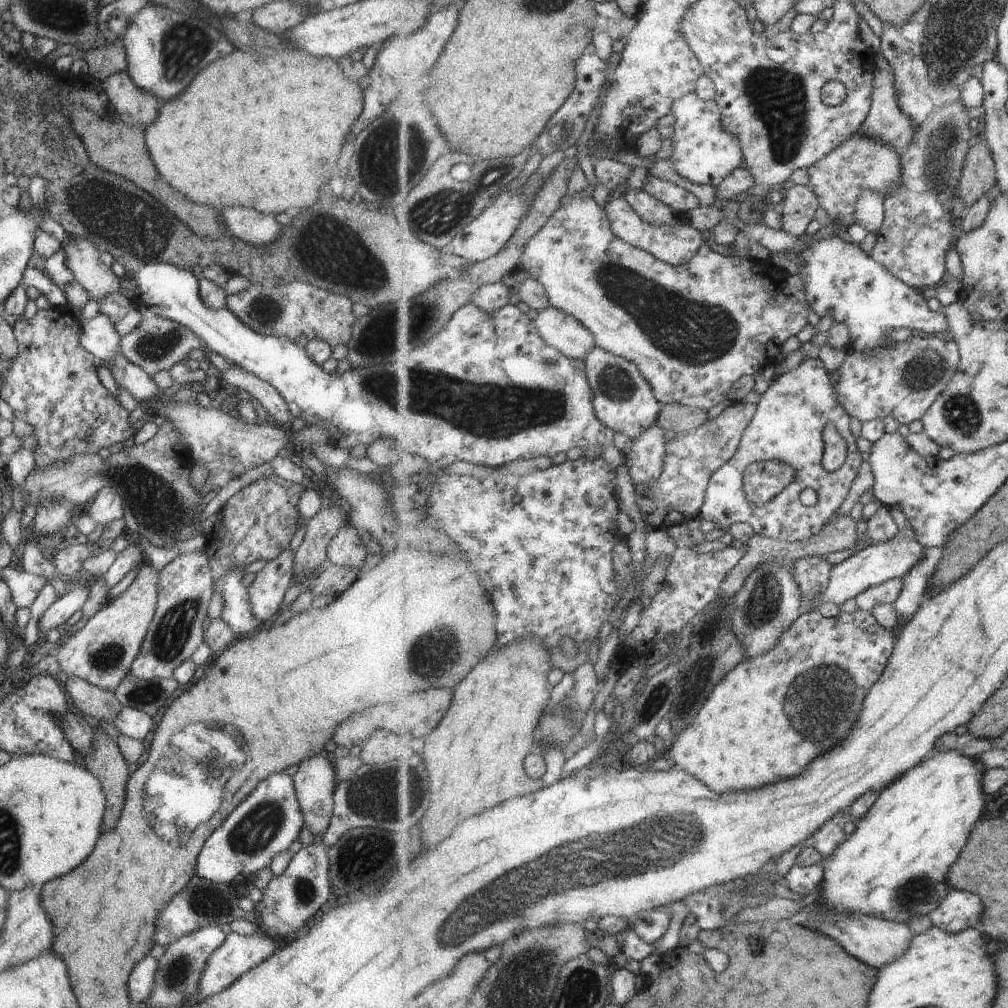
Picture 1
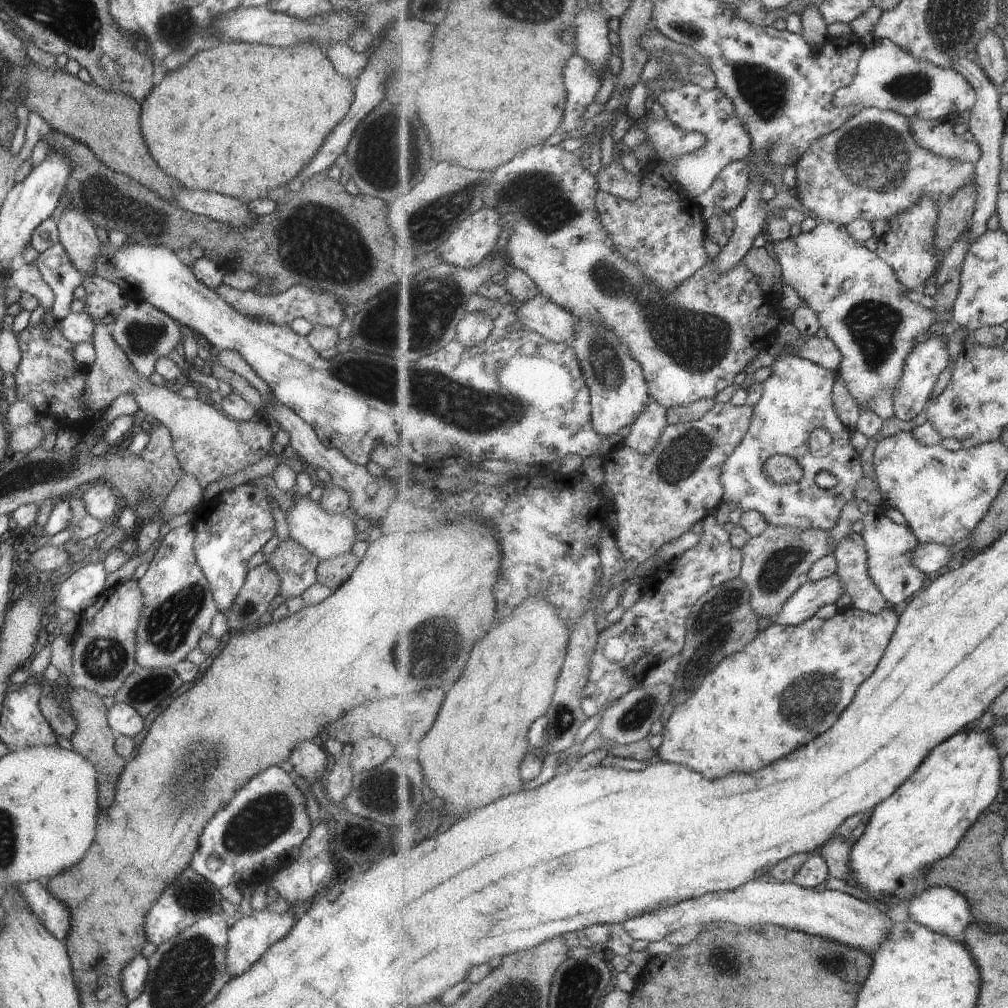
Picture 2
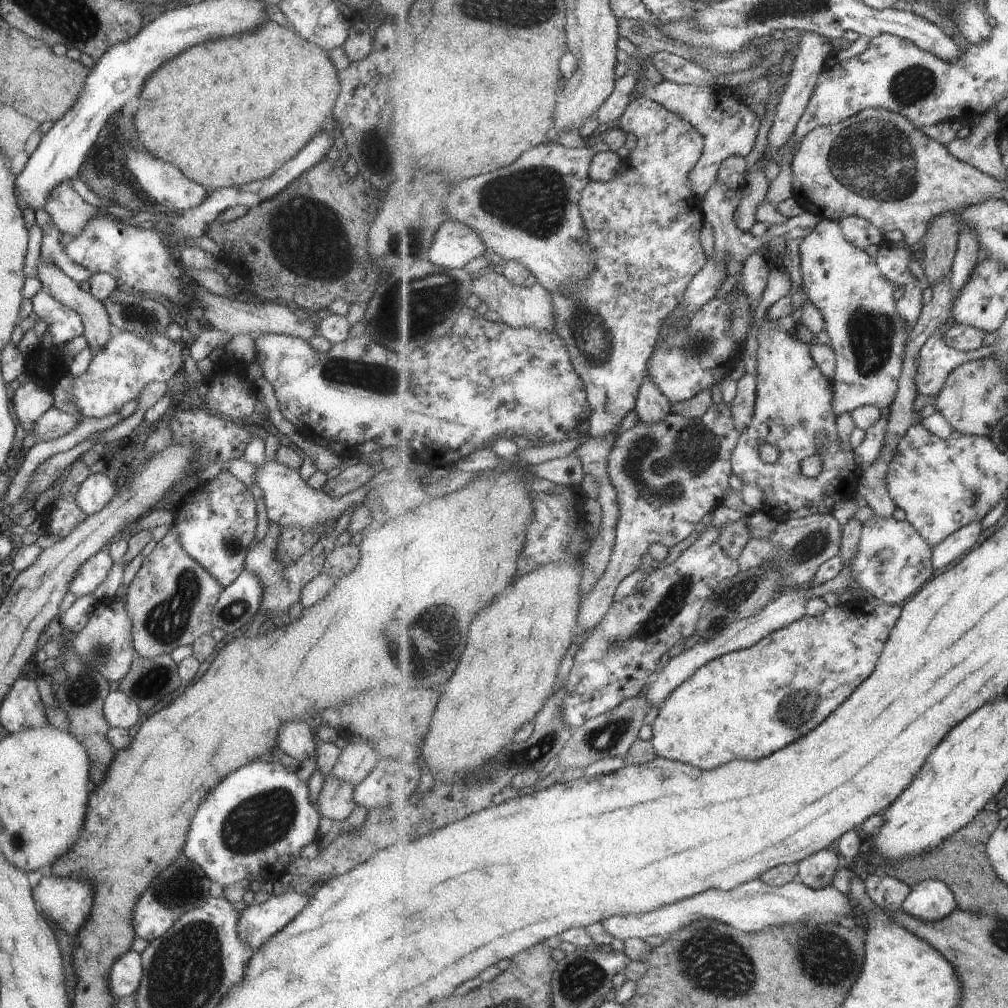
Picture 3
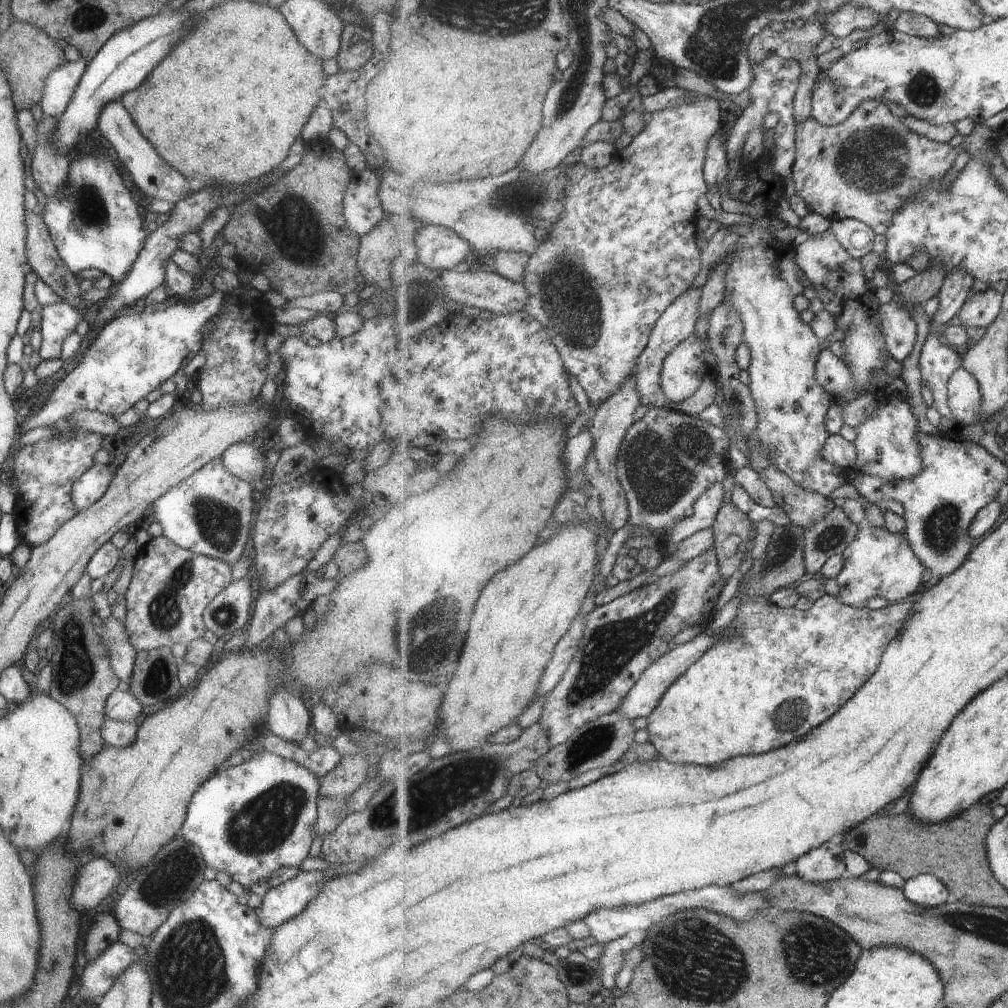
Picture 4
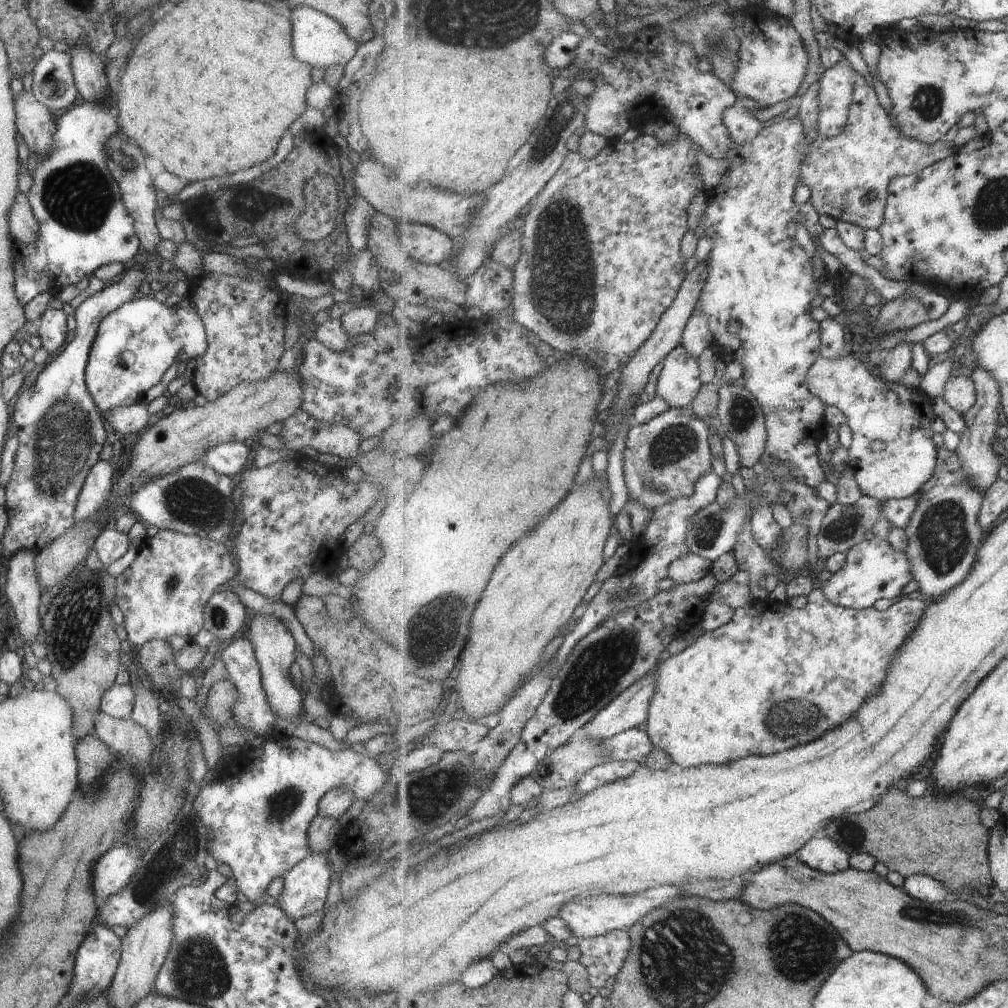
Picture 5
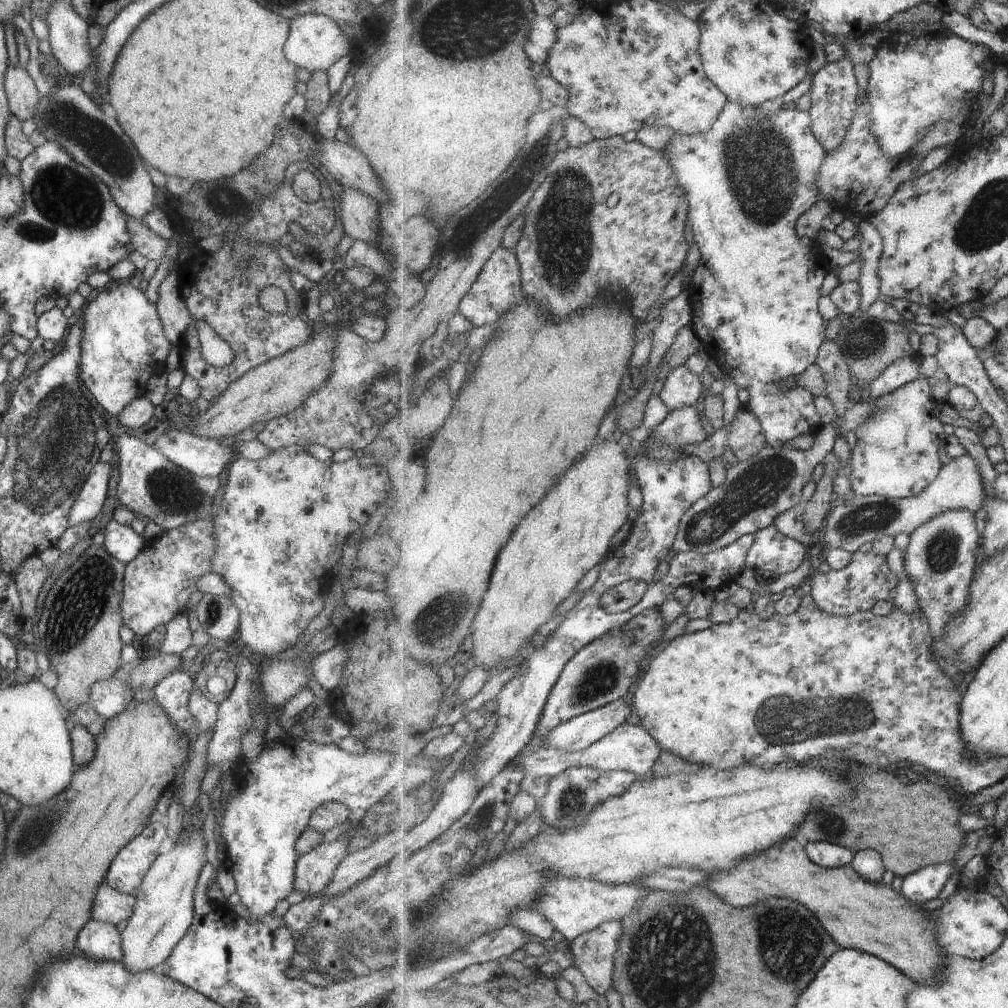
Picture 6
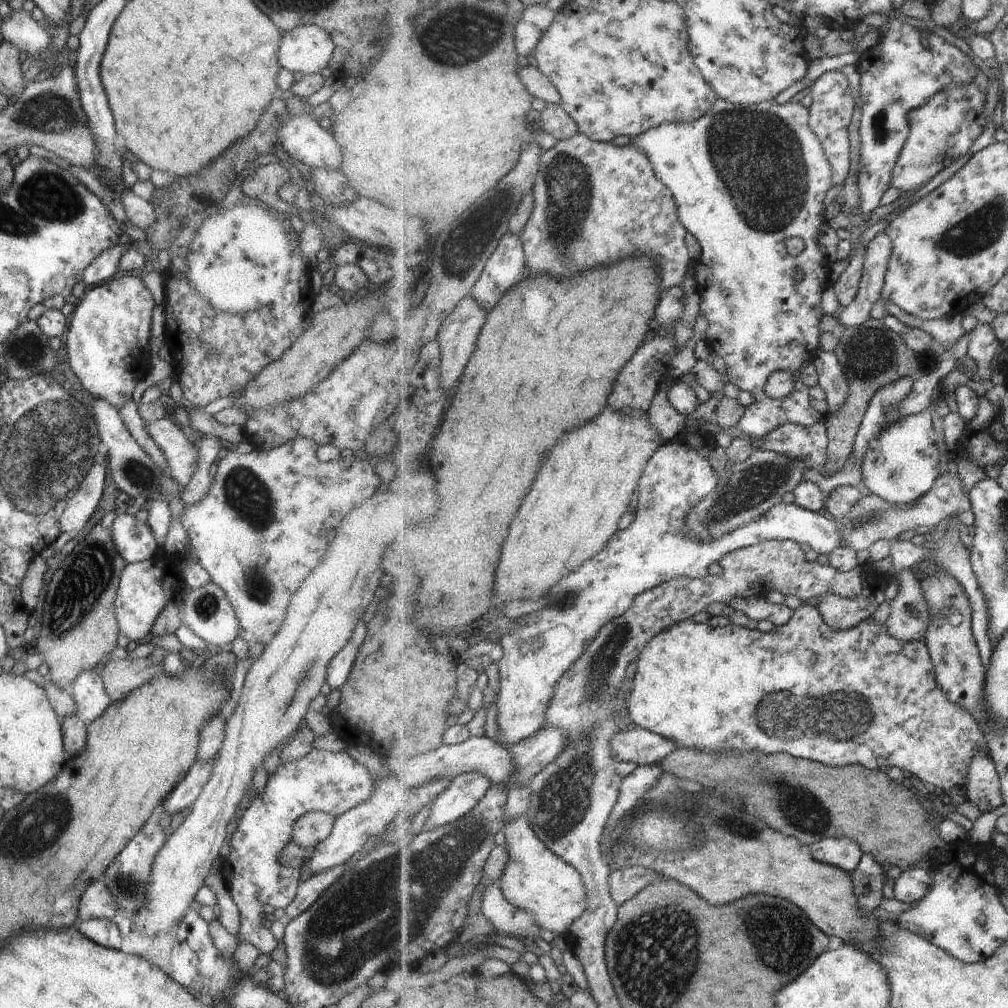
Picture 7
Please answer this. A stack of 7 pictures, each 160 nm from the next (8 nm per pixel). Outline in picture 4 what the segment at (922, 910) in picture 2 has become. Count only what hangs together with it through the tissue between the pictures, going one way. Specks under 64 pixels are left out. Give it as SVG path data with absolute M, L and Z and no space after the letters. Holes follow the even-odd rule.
M922 873L910 879L903 890L911 902L925 908L938 908L954 901L945 884L930 873Z

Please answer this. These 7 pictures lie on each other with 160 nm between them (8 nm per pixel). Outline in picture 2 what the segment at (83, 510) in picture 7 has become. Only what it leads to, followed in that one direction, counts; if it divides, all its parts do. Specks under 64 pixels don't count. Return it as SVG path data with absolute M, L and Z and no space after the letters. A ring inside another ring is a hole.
M95 483L82 493L84 509L97 520L106 521L118 513L114 489L105 484Z

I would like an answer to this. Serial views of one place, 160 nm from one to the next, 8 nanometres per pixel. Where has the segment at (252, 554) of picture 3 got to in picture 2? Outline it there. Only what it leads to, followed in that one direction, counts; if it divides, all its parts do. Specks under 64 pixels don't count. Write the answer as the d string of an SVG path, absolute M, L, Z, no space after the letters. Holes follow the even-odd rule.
M289 538L279 542L265 562L272 566L279 579L278 593L290 599L300 594L316 582L316 568L319 559Z

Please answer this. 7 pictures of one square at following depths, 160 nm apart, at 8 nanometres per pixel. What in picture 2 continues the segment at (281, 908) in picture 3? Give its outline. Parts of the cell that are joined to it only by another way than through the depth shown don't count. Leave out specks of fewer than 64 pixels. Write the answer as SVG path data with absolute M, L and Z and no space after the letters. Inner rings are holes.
M267 908L241 916L227 929L224 971L229 977L245 972L272 944L280 941L293 926L293 914L287 910L282 914L272 914Z

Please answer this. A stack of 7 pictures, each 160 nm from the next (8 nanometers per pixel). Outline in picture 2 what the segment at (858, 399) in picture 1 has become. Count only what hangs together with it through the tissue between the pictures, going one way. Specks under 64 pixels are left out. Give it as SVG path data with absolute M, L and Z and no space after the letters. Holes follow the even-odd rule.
M935 334L926 341L915 344L911 353L905 361L904 373L900 383L896 386L896 392L893 397L893 414L901 421L913 421L917 414L925 412L933 396L933 390L939 382L939 376L949 368L951 364L951 354L949 348L941 337L935 337Z

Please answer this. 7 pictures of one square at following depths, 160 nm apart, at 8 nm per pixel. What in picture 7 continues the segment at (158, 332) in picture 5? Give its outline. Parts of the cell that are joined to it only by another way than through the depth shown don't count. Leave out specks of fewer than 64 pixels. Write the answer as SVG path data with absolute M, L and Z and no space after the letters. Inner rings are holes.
M119 273L106 282L87 287L71 312L73 316L65 332L66 362L69 363L69 368L81 382L82 389L97 398L103 398L105 402L115 406L115 409L132 397L137 380L141 380L147 372L147 366L149 366L147 362L150 358L149 330L153 306L153 298L138 273Z

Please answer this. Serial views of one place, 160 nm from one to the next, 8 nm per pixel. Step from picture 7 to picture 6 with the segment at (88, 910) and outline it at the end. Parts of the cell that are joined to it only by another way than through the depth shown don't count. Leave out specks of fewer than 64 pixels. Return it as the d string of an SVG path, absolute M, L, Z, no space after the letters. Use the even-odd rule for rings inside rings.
M101 884L95 892L91 908L89 908L90 919L116 925L131 916L134 905L133 894L122 895L107 884Z

